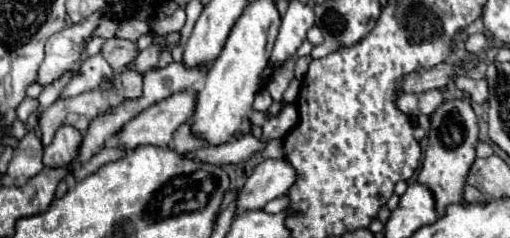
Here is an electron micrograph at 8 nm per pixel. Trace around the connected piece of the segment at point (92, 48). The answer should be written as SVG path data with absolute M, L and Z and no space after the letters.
M94 37L88 45L86 45L86 49L82 51L82 57L80 57L80 61L86 61L88 57L92 57L92 55L96 55L96 53L100 53L100 47L102 47L102 43L104 43L104 39L102 37Z

